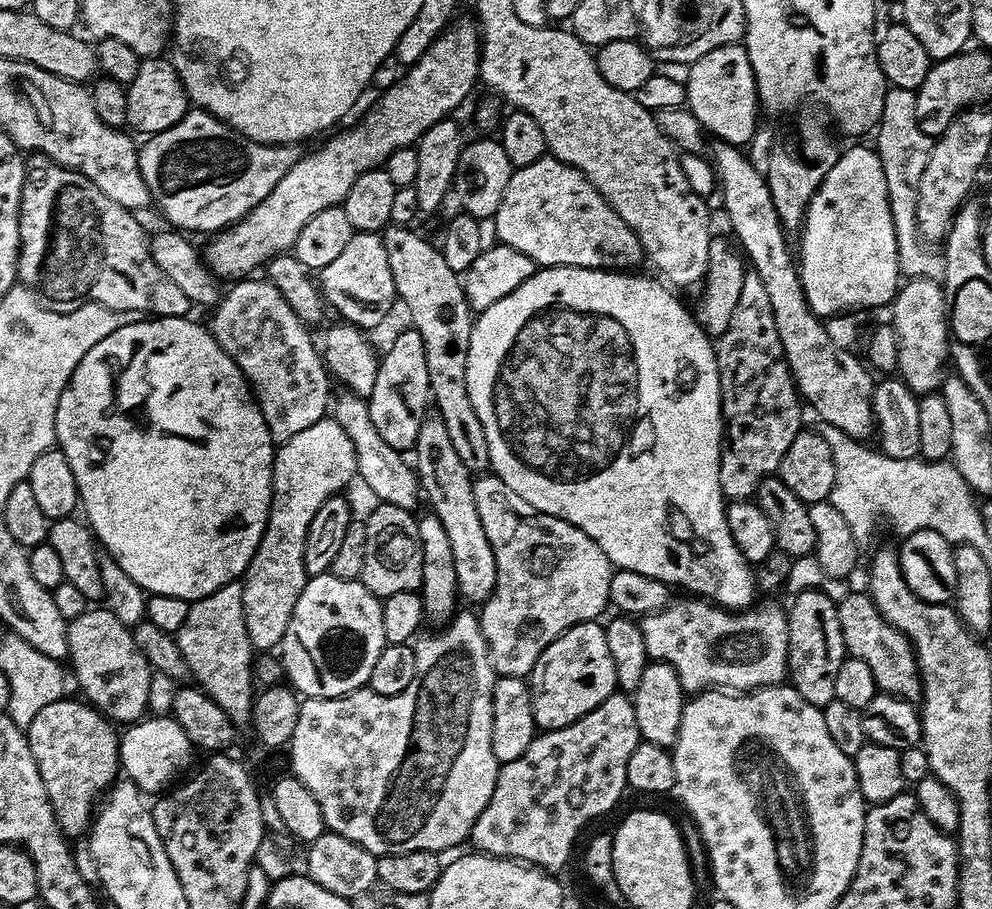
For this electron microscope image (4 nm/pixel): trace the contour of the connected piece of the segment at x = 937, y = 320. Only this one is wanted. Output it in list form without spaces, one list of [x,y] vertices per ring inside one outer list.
[[[912,278],[901,283],[895,300],[890,305],[891,327],[896,329],[899,379],[911,392],[932,394],[944,383],[950,364],[950,313],[944,298],[944,289],[935,280]]]

